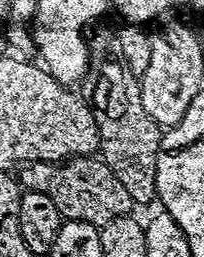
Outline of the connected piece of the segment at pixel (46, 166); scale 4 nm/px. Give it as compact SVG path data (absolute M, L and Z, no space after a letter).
M98 156L73 157L66 163L58 161L28 161L18 170L17 180L24 190L41 191L61 211L64 221L80 221L96 227L109 219L126 217L132 212L129 191L117 180L117 175Z

